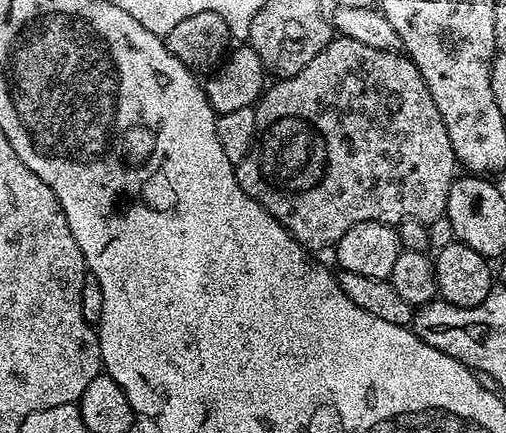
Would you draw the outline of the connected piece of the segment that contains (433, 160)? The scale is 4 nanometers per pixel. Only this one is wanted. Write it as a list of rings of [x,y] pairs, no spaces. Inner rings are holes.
[[[335,36],[334,40],[328,43],[328,47],[324,47],[324,51],[320,51],[320,55],[316,55],[316,59],[312,59],[312,63],[304,67],[304,71],[300,71],[300,75],[275,80],[263,92],[256,109],[259,114],[264,115],[260,147],[250,150],[250,154],[237,165],[234,174],[242,190],[252,199],[256,199],[256,203],[260,203],[264,211],[268,211],[268,215],[278,220],[301,245],[306,246],[307,250],[315,251],[314,249],[326,249],[329,245],[330,248],[337,246],[344,231],[356,227],[356,223],[375,221],[396,227],[402,221],[429,223],[444,216],[448,191],[454,182],[459,163],[454,158],[452,139],[448,139],[448,127],[444,127],[444,119],[440,119],[440,111],[436,111],[436,103],[432,103],[428,87],[409,57],[388,51],[376,51],[376,47],[356,43],[356,39]]]

